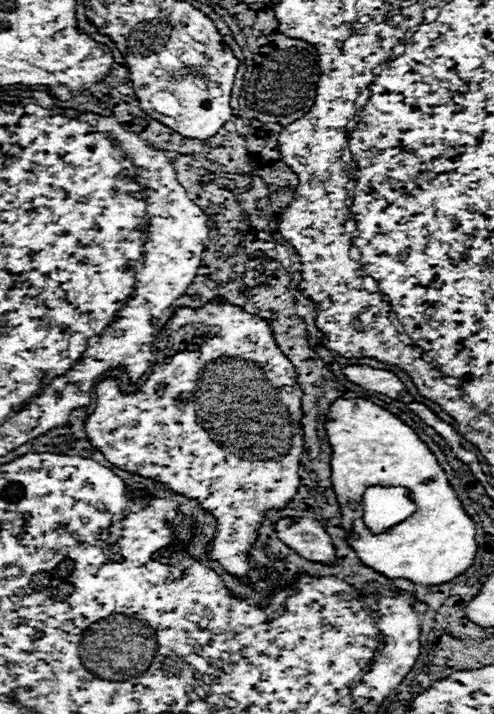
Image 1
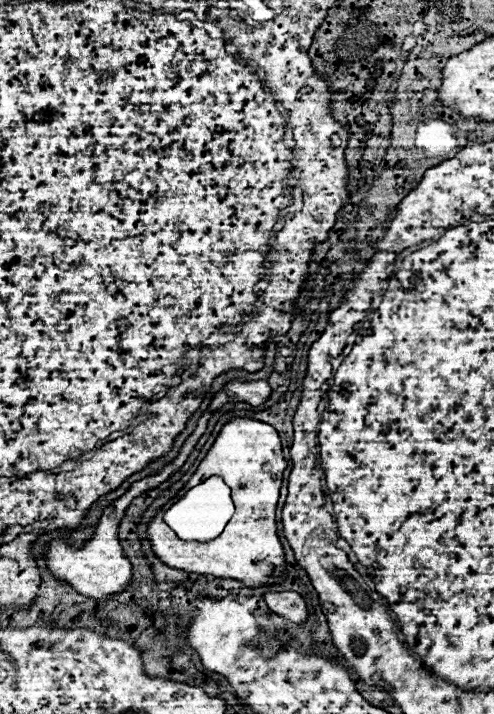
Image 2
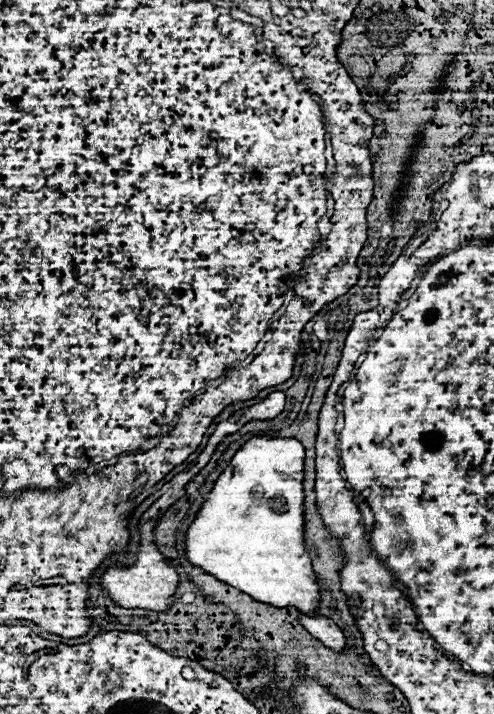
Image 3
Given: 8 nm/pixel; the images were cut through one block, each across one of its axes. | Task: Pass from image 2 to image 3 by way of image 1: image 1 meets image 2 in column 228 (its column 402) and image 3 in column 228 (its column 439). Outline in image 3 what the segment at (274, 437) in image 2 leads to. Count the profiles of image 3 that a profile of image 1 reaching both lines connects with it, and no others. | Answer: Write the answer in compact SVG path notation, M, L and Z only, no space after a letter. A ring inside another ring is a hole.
M268 436L250 438L218 476L212 492L204 496L194 522L188 526L184 538L186 560L192 566L198 566L204 572L212 574L216 580L246 592L258 602L272 604L276 608L294 606L304 614L318 614L318 584L302 538L302 472L304 446L298 440Z

